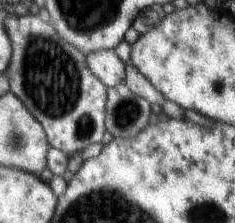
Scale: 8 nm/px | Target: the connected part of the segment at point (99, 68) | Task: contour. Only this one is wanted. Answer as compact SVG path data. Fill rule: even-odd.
M104 49L85 55L92 74L107 87L116 86L125 80L125 63L114 49Z

